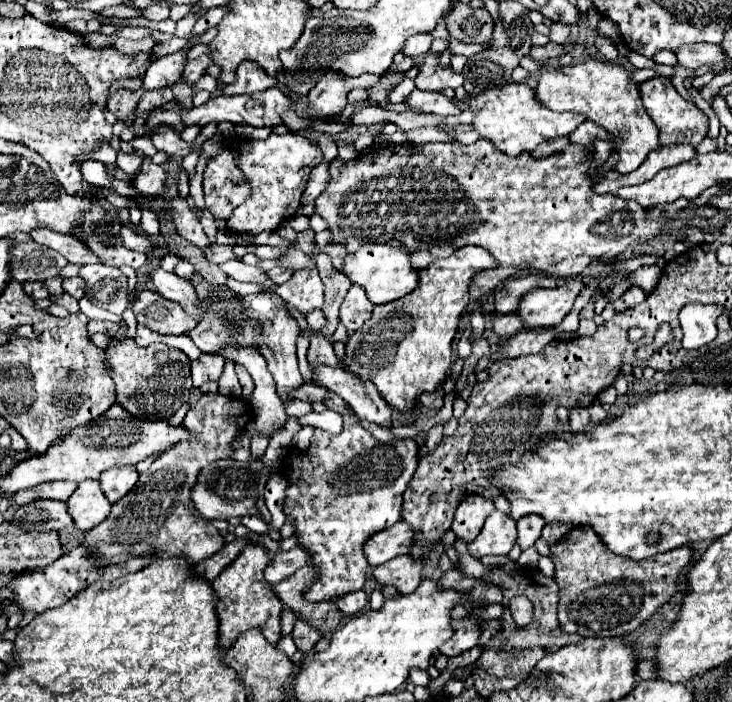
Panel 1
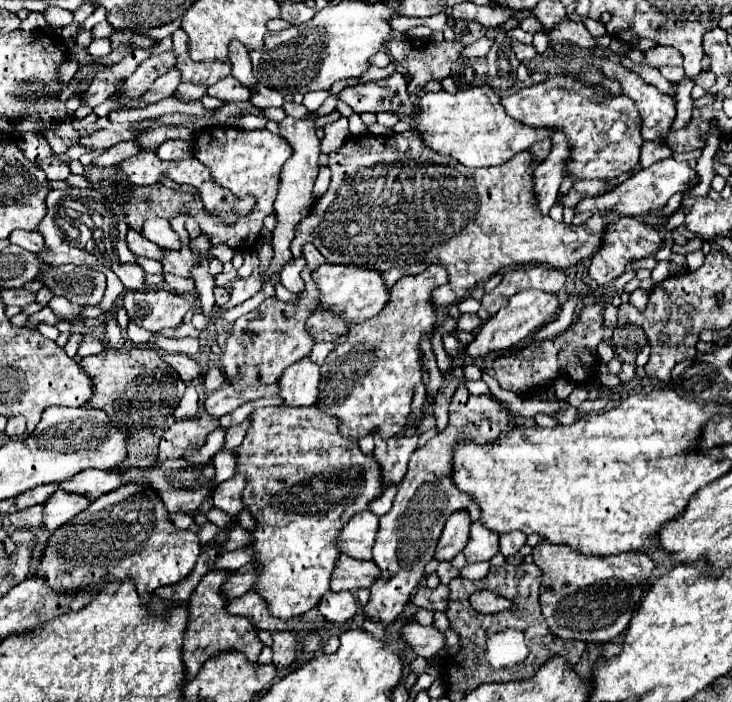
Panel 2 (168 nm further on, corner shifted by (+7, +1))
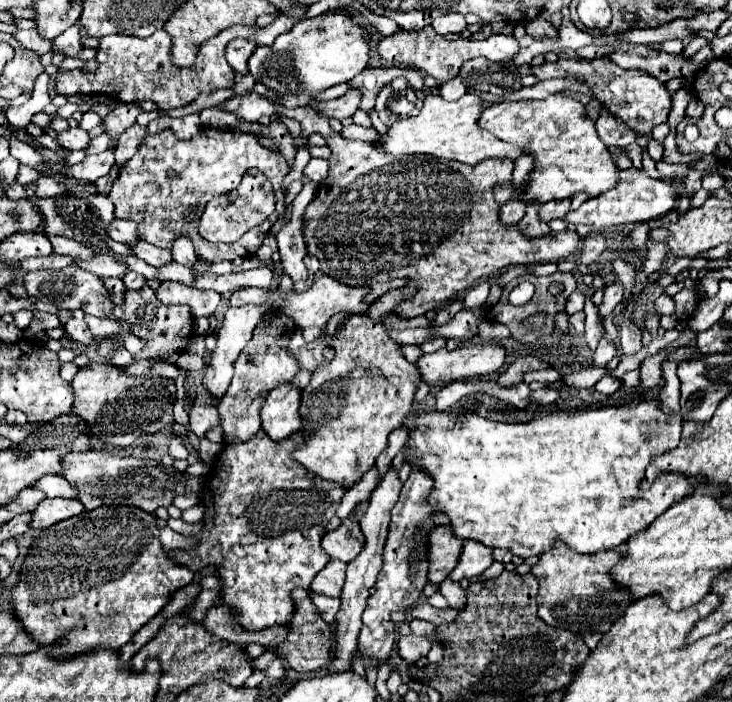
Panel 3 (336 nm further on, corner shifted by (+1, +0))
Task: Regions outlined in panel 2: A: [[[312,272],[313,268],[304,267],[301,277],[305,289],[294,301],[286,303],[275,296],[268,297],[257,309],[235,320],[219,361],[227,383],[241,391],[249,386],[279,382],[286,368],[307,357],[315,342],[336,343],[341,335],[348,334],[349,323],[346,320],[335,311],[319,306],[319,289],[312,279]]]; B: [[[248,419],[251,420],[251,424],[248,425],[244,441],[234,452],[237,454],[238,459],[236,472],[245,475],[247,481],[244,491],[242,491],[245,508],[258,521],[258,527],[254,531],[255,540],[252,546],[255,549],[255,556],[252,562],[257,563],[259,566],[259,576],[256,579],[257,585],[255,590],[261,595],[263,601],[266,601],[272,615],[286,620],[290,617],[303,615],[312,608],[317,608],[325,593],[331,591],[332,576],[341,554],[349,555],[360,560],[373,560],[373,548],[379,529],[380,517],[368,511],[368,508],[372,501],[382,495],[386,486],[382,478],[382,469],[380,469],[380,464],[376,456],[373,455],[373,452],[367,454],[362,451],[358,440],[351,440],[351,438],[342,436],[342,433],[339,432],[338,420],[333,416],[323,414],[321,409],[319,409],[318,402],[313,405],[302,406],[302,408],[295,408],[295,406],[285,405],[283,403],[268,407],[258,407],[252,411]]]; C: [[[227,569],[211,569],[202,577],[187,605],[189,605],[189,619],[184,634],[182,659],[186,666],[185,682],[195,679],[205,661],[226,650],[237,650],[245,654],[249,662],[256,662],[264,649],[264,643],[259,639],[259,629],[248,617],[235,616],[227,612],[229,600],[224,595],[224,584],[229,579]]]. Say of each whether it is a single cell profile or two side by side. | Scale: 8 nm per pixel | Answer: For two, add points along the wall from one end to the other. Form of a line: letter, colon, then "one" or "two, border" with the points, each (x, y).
A: two, border (320, 307), (305, 321), (315, 341)
B: two, border (367, 511), (359, 511), (341, 529), (337, 542), (337, 547), (341, 553)
C: one

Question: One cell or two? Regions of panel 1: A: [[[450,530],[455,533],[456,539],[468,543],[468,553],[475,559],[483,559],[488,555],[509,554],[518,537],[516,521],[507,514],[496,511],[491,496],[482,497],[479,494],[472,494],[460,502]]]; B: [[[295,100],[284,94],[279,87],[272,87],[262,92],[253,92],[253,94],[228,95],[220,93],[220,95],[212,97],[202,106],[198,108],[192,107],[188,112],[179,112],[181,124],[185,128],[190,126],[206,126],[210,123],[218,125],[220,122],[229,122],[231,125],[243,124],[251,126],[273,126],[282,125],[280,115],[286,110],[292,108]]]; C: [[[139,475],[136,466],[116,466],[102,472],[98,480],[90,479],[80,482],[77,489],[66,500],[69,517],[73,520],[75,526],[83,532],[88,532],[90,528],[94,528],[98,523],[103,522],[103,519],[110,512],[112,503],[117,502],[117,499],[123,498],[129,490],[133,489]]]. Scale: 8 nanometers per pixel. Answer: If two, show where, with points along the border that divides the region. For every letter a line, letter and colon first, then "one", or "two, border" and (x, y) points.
A: two, border (495, 511), (484, 520), (479, 533), (468, 543)
B: one
C: two, border (98, 480), (101, 492), (111, 503)

